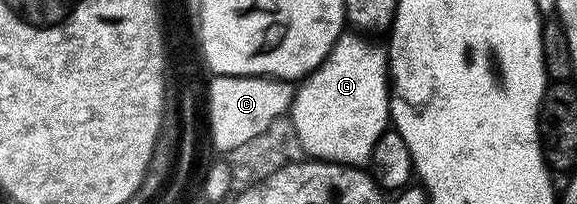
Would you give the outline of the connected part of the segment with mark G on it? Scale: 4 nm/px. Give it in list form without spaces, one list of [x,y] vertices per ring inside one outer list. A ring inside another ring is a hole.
[[[359,31],[339,34],[327,58],[302,78],[289,110],[297,139],[301,139],[308,158],[360,167],[370,162],[377,139],[389,128],[390,115],[388,50]]]

